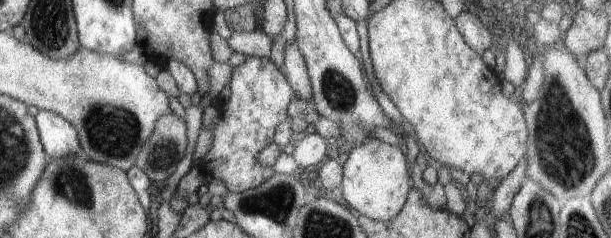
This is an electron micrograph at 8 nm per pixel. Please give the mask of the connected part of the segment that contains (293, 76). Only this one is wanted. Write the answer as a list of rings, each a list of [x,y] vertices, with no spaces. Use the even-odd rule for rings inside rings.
[[[294,41],[286,44],[283,55],[284,77],[292,88],[295,97],[308,101],[311,98],[311,83],[307,74],[305,61],[302,59]]]

